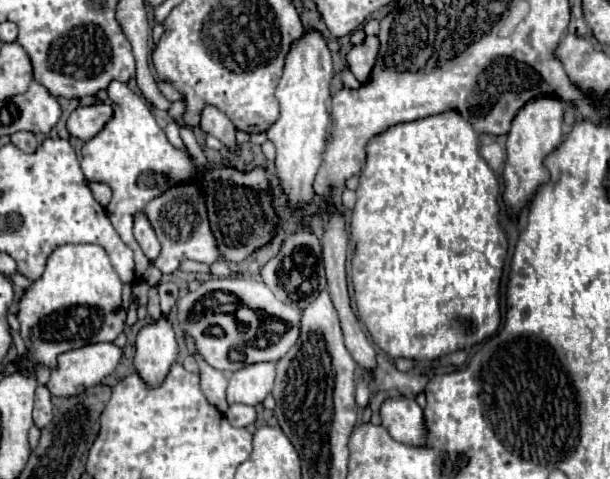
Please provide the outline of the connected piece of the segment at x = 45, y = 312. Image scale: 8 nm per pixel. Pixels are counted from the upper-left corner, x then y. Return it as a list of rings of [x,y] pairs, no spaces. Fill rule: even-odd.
[[[64,244],[58,246],[48,258],[46,270],[40,280],[32,282],[32,286],[24,292],[20,300],[20,334],[28,346],[28,366],[34,370],[34,362],[42,362],[48,368],[56,366],[56,356],[60,352],[68,352],[72,348],[82,348],[86,344],[96,342],[114,342],[114,338],[126,326],[126,310],[122,306],[122,280],[110,264],[106,250],[98,244]]]

